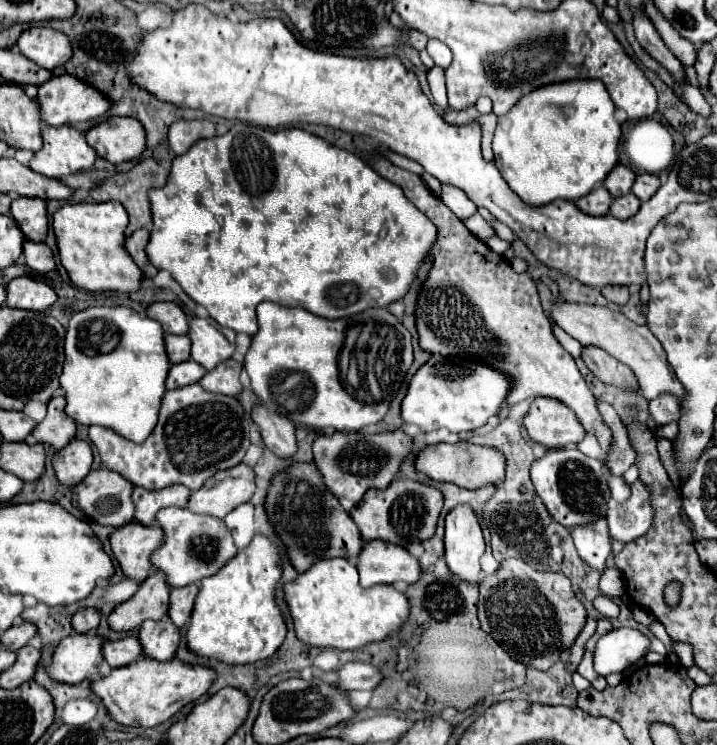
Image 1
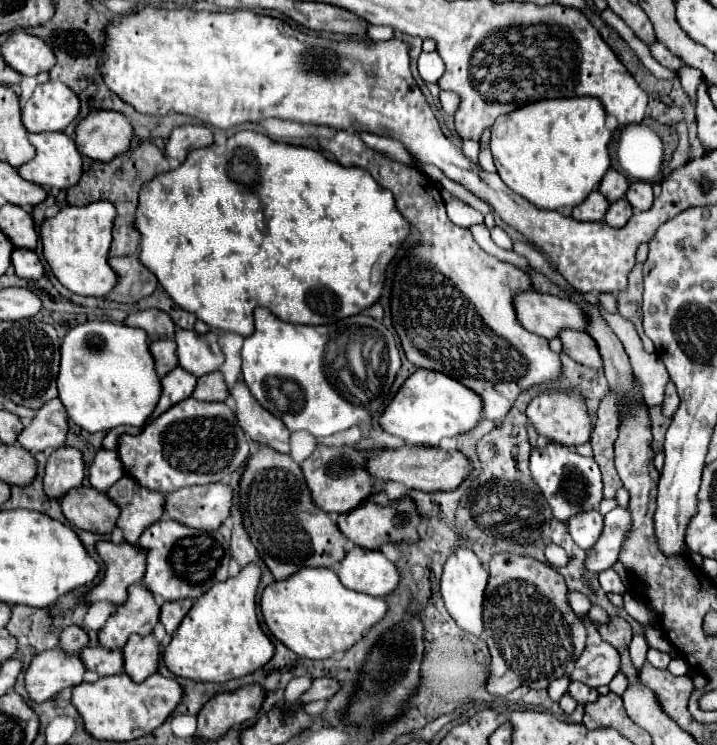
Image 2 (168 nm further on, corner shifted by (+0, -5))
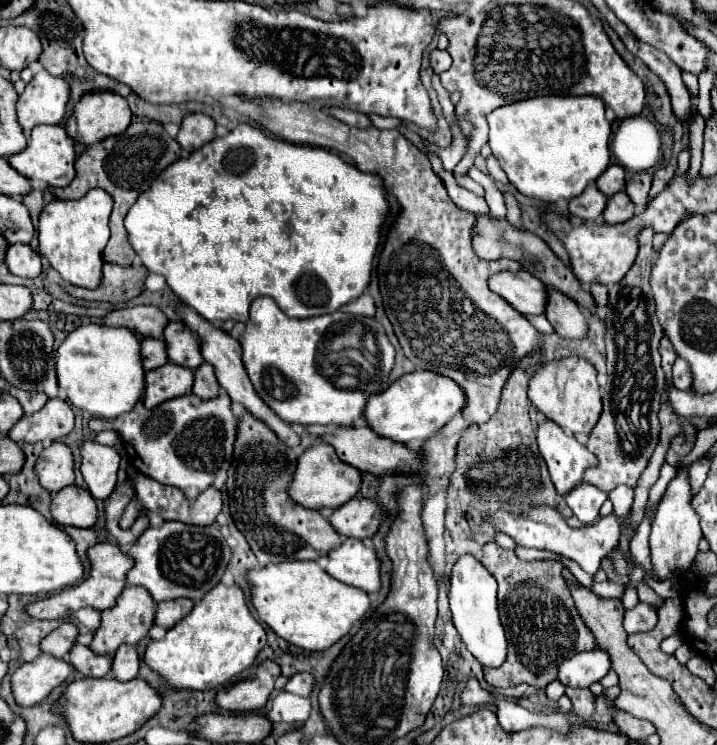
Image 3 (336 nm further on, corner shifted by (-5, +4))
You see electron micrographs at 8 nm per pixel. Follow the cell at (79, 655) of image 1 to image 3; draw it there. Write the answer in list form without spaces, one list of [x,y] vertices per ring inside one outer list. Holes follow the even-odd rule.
[[[41,653],[35,661],[23,663],[11,677],[17,705],[29,707],[41,703],[57,685],[65,683],[73,671],[71,663],[47,653]]]

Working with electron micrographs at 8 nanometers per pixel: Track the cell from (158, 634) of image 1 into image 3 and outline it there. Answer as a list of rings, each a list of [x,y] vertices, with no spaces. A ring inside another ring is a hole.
[[[123,645],[113,655],[113,673],[115,673],[115,679],[119,681],[135,679],[139,673],[139,665],[141,665],[141,657],[137,653],[137,647]]]

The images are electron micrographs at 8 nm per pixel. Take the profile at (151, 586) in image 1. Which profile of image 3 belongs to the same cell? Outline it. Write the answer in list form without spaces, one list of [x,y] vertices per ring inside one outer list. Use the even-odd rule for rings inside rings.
[[[125,587],[117,605],[101,613],[101,627],[95,631],[95,637],[89,647],[99,655],[113,655],[121,643],[135,645],[143,637],[147,637],[153,619],[155,619],[155,601],[151,599],[151,595],[147,595],[143,587]]]

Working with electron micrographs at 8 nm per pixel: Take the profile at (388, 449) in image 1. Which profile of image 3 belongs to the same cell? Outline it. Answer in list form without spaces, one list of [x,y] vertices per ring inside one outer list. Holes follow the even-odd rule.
[[[321,443],[315,447],[309,447],[297,463],[297,471],[293,475],[293,483],[289,489],[289,495],[301,503],[303,507],[309,509],[319,509],[319,511],[329,511],[335,507],[341,507],[349,499],[353,499],[361,487],[361,471],[343,463],[337,455],[335,449],[329,443]]]

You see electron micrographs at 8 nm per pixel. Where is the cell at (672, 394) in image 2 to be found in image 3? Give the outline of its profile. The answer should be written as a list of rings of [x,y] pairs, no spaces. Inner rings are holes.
[[[677,359],[673,363],[673,385],[681,391],[687,391],[691,387],[691,371],[683,359]]]

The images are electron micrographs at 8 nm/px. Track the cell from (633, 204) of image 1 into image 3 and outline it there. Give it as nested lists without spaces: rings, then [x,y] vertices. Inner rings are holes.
[[[619,191],[617,195],[609,197],[609,203],[603,211],[603,217],[605,217],[605,223],[623,223],[623,221],[629,221],[635,213],[635,205],[631,203],[629,195],[625,191]]]

